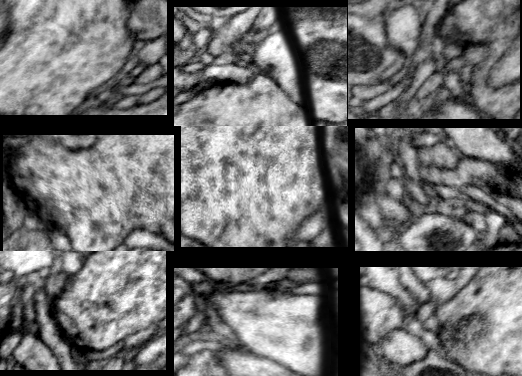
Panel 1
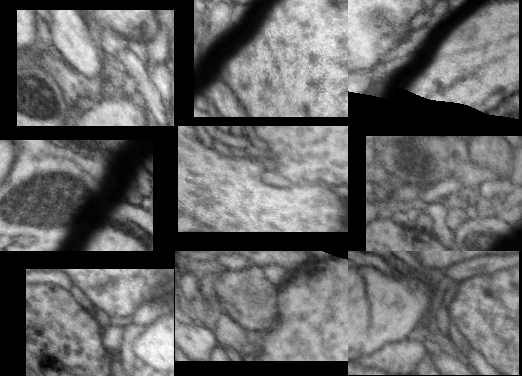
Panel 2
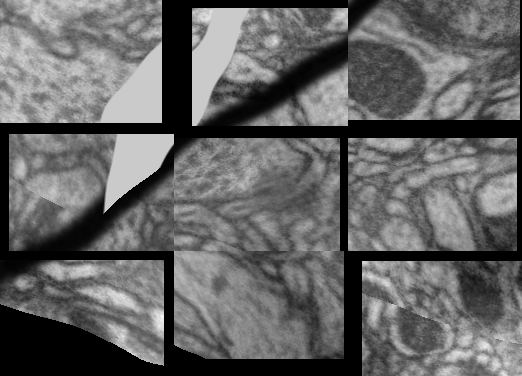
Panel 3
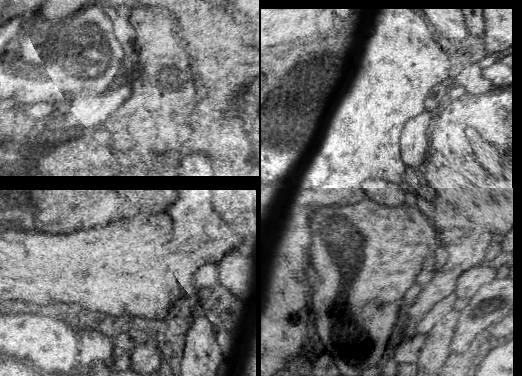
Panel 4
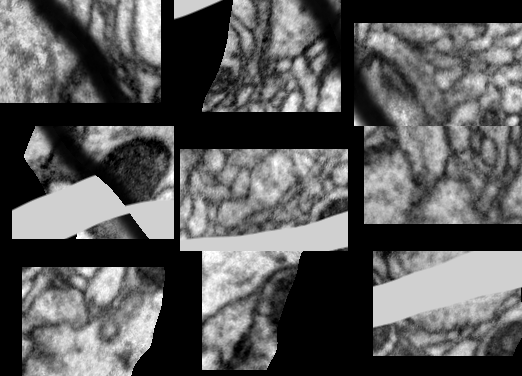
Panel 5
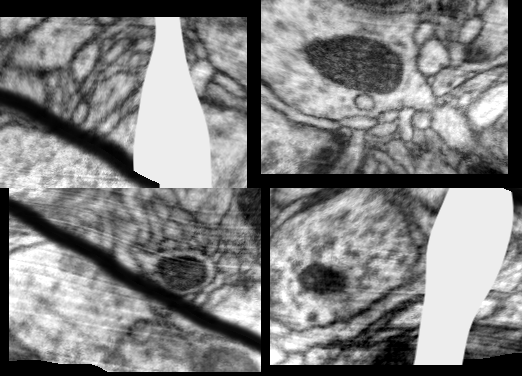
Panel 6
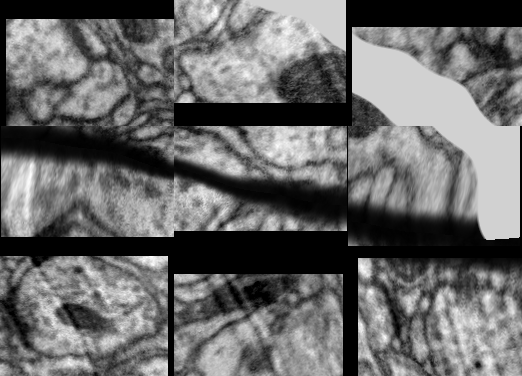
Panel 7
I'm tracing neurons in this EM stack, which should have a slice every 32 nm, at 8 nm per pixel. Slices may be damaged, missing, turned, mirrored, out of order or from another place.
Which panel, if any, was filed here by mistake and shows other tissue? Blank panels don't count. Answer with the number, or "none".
4

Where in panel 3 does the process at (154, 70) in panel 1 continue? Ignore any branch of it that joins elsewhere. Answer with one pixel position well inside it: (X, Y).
(155, 34)

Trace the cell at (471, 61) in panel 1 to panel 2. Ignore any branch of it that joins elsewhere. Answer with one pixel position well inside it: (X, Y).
(110, 40)

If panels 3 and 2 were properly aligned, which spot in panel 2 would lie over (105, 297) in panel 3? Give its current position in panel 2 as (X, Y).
(453, 370)

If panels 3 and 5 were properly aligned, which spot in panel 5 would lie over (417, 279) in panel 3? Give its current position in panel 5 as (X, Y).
(308, 180)

